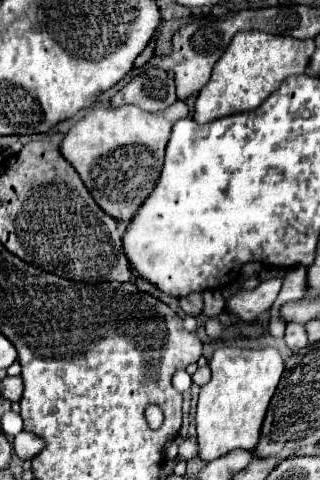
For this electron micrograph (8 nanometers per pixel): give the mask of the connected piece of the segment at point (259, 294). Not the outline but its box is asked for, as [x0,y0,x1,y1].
[226,278,282,322]

